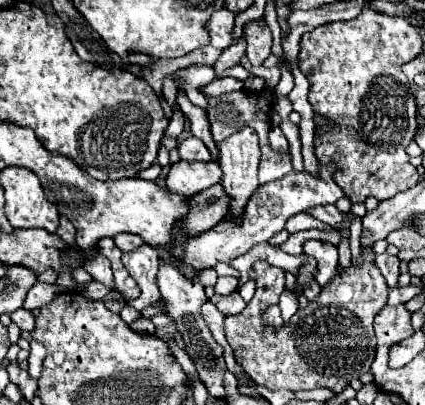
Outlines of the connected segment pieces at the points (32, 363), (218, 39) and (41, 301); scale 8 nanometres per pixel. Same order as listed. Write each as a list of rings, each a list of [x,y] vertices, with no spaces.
[[[31,341],[31,353],[29,353],[29,359],[27,359],[27,363],[29,363],[27,373],[29,373],[29,377],[31,377],[31,379],[39,379],[45,355],[47,355],[45,347],[43,347],[41,343],[37,343],[37,341]]]
[[[227,7],[217,9],[209,19],[209,35],[211,45],[217,49],[225,49],[233,43],[233,27],[235,27],[237,11],[229,11]]]
[[[35,283],[35,285],[29,289],[23,307],[25,307],[27,311],[31,311],[31,309],[35,309],[35,307],[43,307],[43,305],[51,303],[59,293],[61,293],[61,289],[59,289],[57,283]]]

